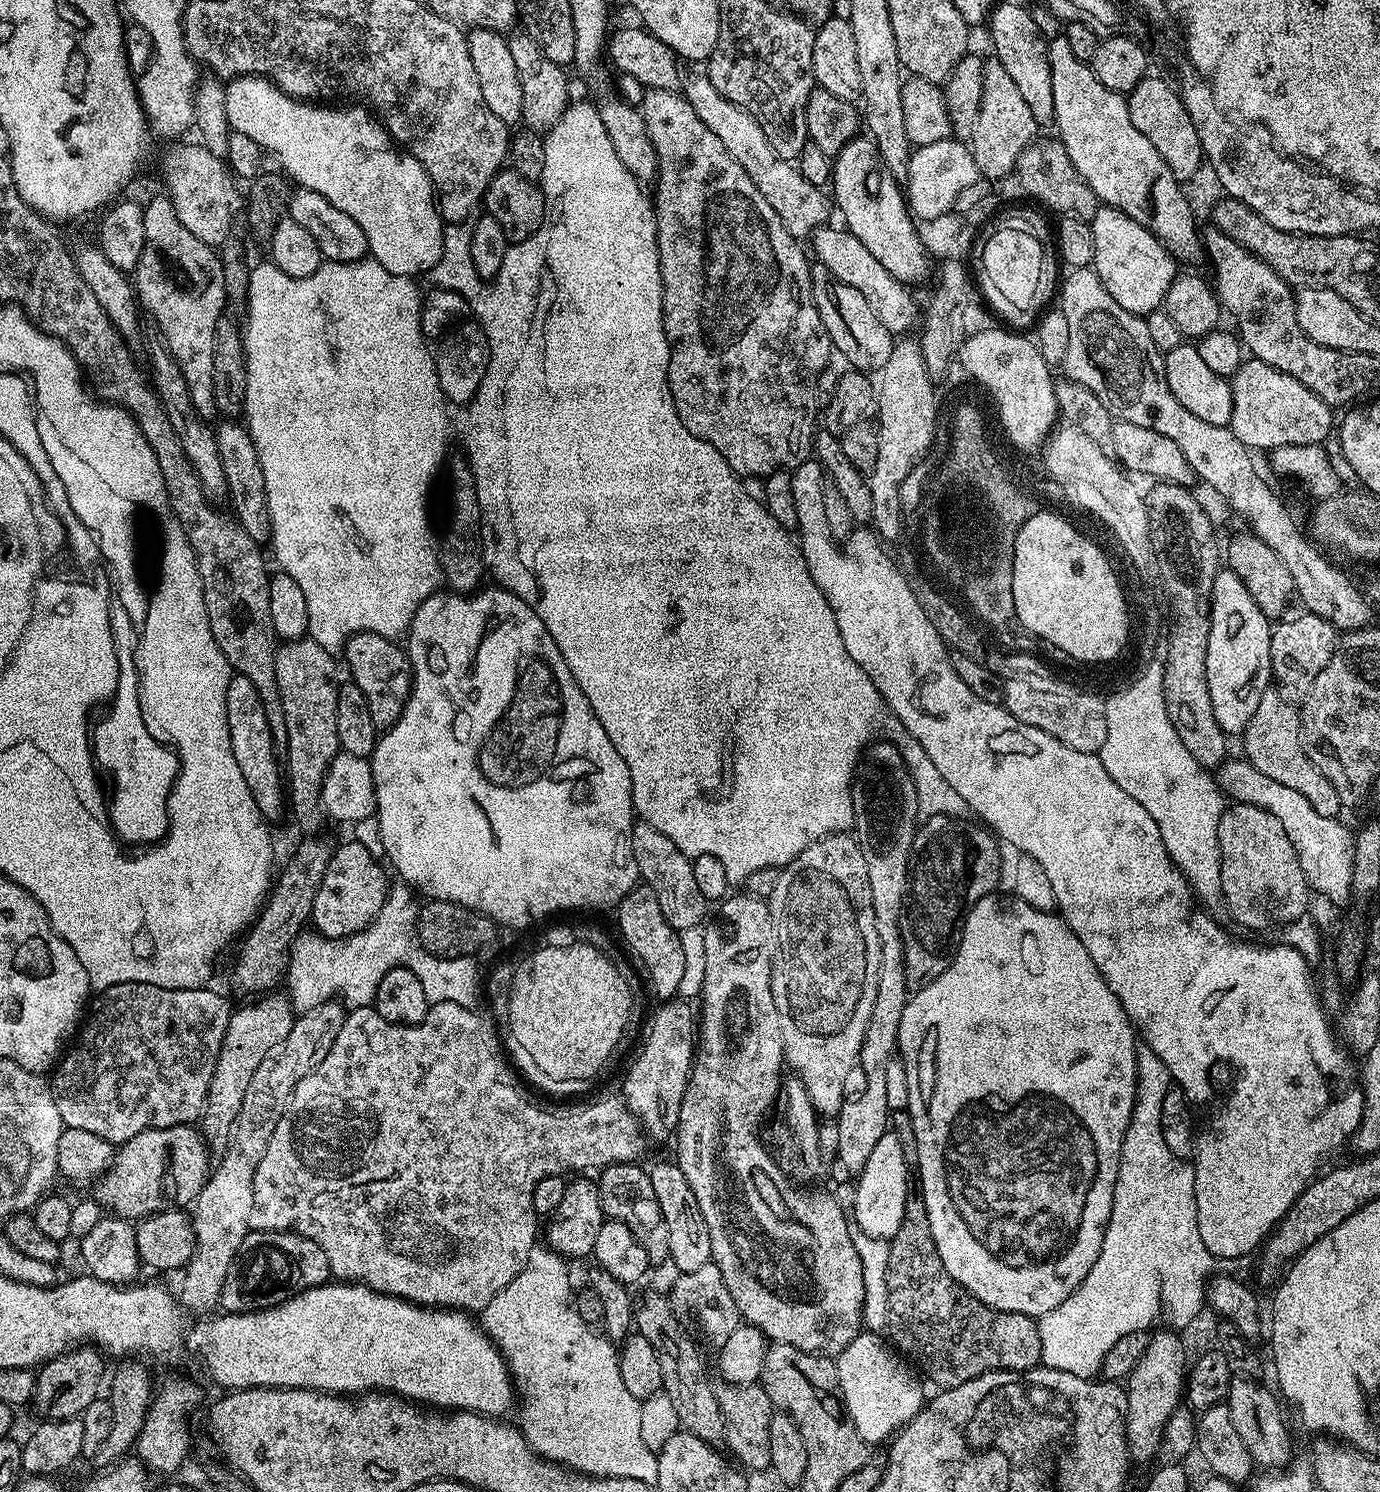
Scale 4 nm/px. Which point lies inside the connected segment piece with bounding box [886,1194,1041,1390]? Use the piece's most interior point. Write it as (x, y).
(952, 1336)

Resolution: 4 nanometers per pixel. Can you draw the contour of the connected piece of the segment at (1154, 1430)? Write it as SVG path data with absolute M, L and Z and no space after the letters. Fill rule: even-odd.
M1153 1331L1148 1338L1148 1345L1138 1358L1138 1366L1126 1377L1128 1393L1128 1419L1124 1421L1128 1435L1128 1454L1133 1461L1144 1464L1156 1456L1160 1448L1160 1440L1165 1439L1169 1418L1178 1410L1182 1393L1186 1388L1186 1360L1184 1364L1184 1348L1175 1331Z

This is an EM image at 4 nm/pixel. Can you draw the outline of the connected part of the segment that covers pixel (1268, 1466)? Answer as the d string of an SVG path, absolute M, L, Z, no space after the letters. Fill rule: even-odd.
M1233 1375L1226 1403L1234 1427L1250 1450L1253 1465L1260 1467L1261 1464L1261 1469L1264 1470L1280 1470L1293 1459L1292 1436L1288 1433L1288 1424L1284 1421L1284 1412L1280 1409L1281 1401L1277 1393L1273 1389L1272 1393L1270 1389L1263 1388L1260 1382L1250 1376Z

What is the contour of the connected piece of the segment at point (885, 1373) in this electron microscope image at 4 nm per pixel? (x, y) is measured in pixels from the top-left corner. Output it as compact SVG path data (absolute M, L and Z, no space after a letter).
M861 1331L840 1351L835 1362L844 1410L869 1446L895 1437L926 1403L924 1388L920 1385L921 1377L914 1371L913 1365L883 1335L875 1331Z

